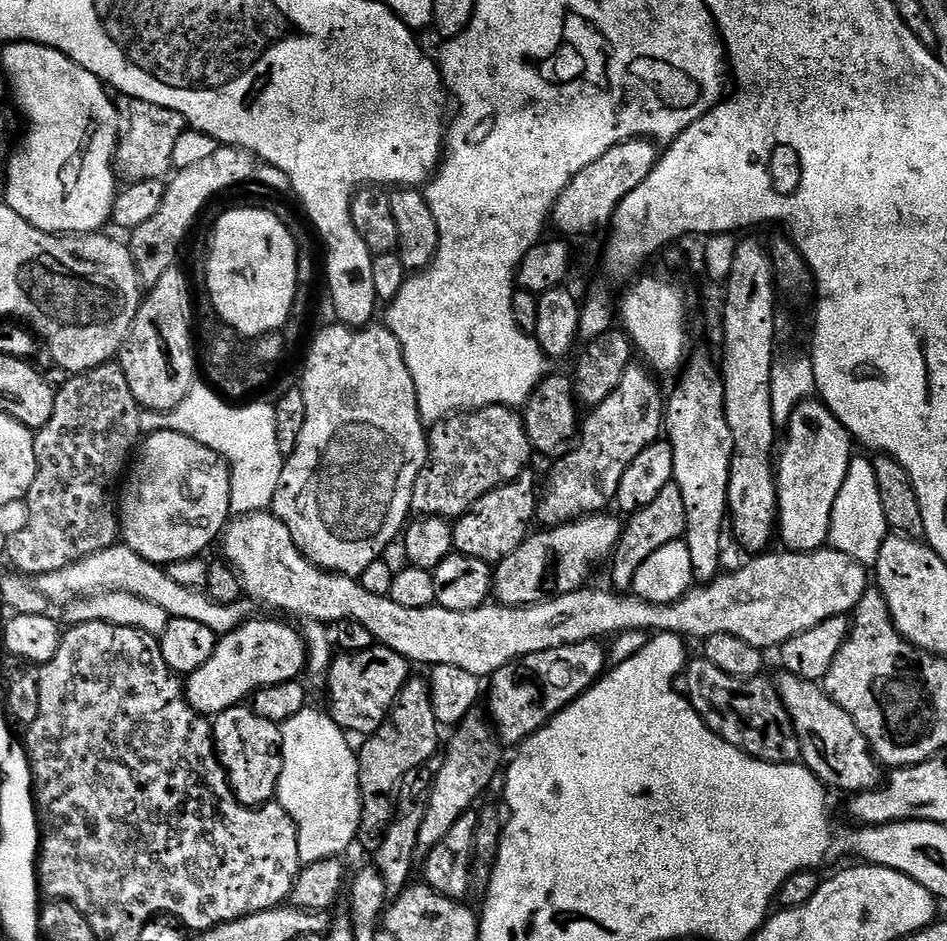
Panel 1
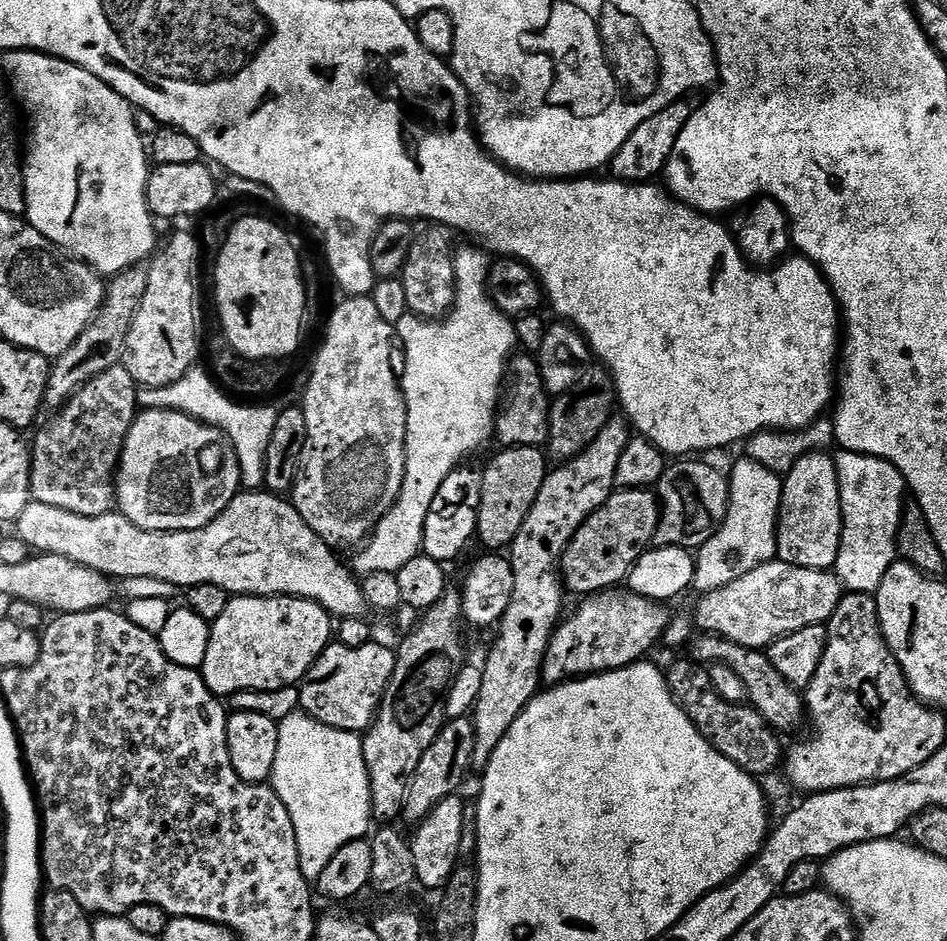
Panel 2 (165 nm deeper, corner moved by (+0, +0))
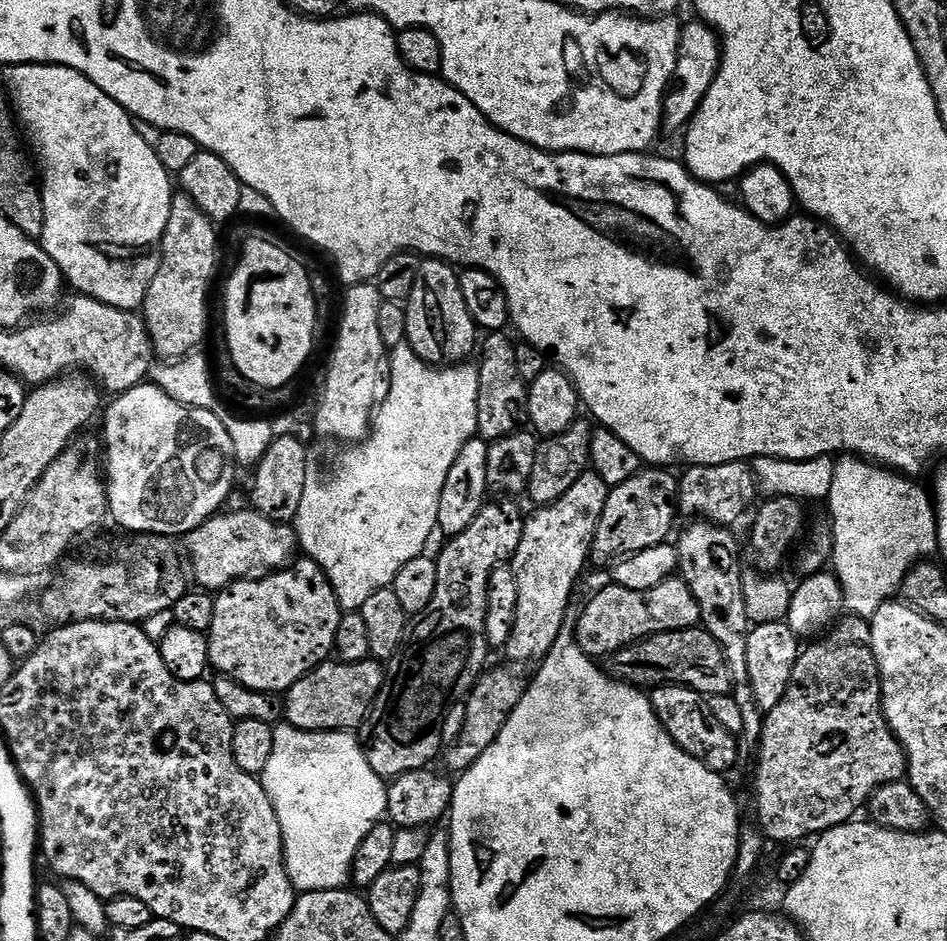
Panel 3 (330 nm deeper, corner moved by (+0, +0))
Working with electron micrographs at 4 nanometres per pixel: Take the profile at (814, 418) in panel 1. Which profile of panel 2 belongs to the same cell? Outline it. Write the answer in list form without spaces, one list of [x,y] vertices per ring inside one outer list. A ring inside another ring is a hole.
[[[827,451],[811,452],[783,477],[776,555],[782,562],[810,570],[835,569],[844,515],[840,501],[840,469]]]

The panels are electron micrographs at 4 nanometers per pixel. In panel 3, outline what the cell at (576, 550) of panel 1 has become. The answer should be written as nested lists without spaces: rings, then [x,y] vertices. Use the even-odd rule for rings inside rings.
[[[652,466],[609,491],[606,510],[592,543],[590,560],[593,565],[611,565],[629,554],[656,550],[663,545],[660,543],[671,534],[672,523],[678,520],[678,480],[668,472],[671,471]]]

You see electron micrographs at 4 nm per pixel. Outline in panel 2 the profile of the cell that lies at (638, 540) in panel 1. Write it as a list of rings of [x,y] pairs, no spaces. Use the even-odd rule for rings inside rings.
[[[680,458],[669,463],[664,469],[658,485],[658,499],[660,502],[660,521],[656,531],[655,543],[661,548],[686,548],[697,550],[715,534],[717,528],[726,518],[728,504],[729,477],[718,469],[703,464],[700,458]]]

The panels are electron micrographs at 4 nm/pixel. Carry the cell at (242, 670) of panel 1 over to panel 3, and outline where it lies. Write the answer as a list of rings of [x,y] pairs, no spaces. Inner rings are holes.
[[[300,558],[295,564],[296,572],[276,570],[259,578],[235,580],[227,588],[219,589],[214,606],[214,622],[206,635],[208,659],[211,667],[220,671],[221,677],[237,680],[239,684],[253,688],[255,692],[284,694],[306,673],[325,663],[333,655],[342,609],[332,583],[312,559]]]

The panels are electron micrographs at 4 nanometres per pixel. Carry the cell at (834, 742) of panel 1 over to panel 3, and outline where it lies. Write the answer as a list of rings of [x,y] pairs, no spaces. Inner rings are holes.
[[[703,626],[683,628],[673,632],[659,632],[639,640],[636,644],[618,650],[615,656],[607,657],[606,671],[609,676],[622,680],[641,690],[662,688],[666,684],[681,684],[699,692],[701,696],[726,696],[732,690],[731,672],[726,658],[714,638]]]

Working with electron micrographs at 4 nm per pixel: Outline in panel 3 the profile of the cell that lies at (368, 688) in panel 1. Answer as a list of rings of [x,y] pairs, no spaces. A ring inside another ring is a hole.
[[[369,658],[367,660],[359,660],[358,662],[350,662],[349,664],[345,664],[343,662],[335,662],[336,664],[332,664],[333,662],[325,662],[320,664],[318,667],[312,669],[312,671],[305,674],[293,688],[288,689],[286,693],[286,699],[282,704],[282,716],[287,723],[291,724],[294,728],[301,728],[304,732],[347,732],[349,730],[356,730],[356,727],[359,726],[360,723],[363,722],[364,719],[368,716],[368,711],[372,708],[372,703],[375,702],[376,699],[381,696],[386,688],[386,680],[384,684],[384,668],[385,665],[381,663],[381,661],[375,658]]]

